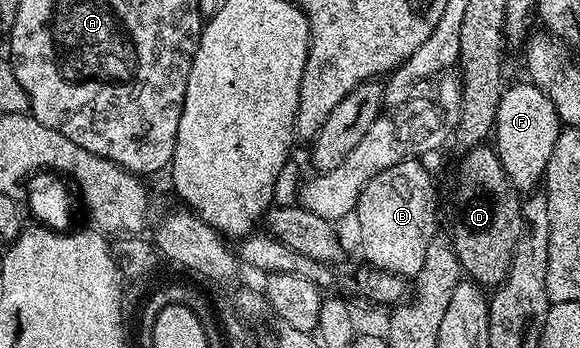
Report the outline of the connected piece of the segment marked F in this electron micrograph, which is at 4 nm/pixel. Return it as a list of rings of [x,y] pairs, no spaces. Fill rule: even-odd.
[[[521,80],[517,86],[509,85],[503,91],[496,116],[494,149],[517,192],[532,192],[541,185],[546,164],[550,164],[550,152],[554,152],[554,144],[558,144],[561,129],[562,123],[550,96],[531,82]]]

